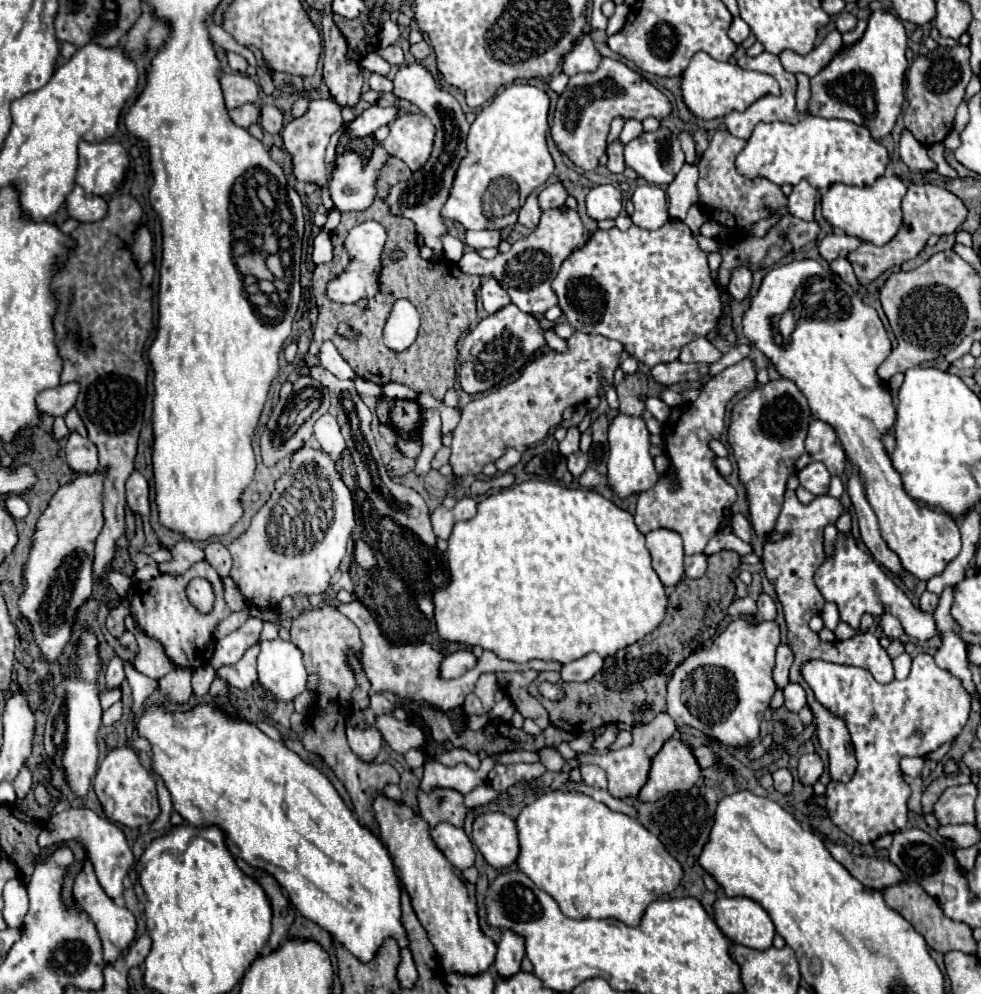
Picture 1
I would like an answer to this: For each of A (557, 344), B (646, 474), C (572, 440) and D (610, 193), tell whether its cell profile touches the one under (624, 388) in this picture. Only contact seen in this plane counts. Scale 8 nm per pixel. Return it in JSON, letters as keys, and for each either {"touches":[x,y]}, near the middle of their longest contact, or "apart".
{"A":"apart","B":{"touches":[630,415]},"C":"apart","D":"apart"}

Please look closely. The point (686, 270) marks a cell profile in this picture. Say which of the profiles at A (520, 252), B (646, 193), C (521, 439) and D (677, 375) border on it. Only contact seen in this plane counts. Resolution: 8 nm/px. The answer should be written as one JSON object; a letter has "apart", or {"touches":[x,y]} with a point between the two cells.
{"A":{"touches":[559,269]},"B":{"touches":[650,229]},"C":{"touches":[601,335]},"D":{"touches":[662,361]}}

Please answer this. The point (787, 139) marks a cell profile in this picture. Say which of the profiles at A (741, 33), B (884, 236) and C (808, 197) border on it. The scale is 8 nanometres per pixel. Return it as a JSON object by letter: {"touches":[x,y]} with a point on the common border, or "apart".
{"A":"apart","B":{"touches":[855,185]},"C":{"touches":[808,183]}}

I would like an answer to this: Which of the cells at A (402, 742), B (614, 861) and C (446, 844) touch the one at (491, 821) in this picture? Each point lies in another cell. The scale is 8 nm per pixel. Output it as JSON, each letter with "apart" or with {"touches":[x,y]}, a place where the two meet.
{"A":"apart","B":{"touches":[517,838]},"C":{"touches":[474,846]}}

